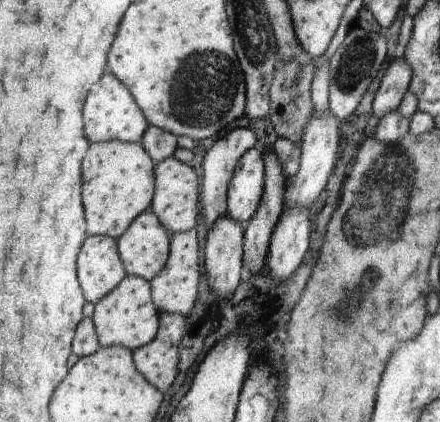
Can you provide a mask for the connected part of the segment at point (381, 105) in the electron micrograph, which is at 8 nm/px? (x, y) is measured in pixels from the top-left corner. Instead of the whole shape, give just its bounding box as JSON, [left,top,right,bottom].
[372,59,412,119]

